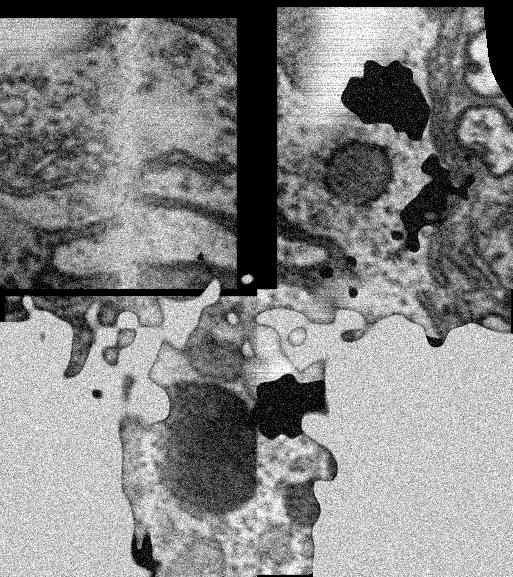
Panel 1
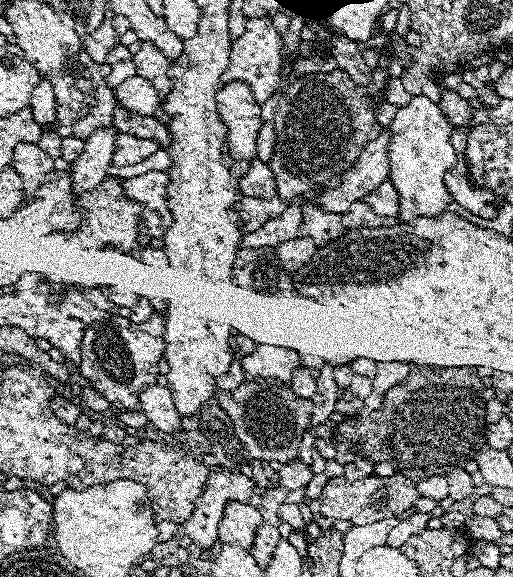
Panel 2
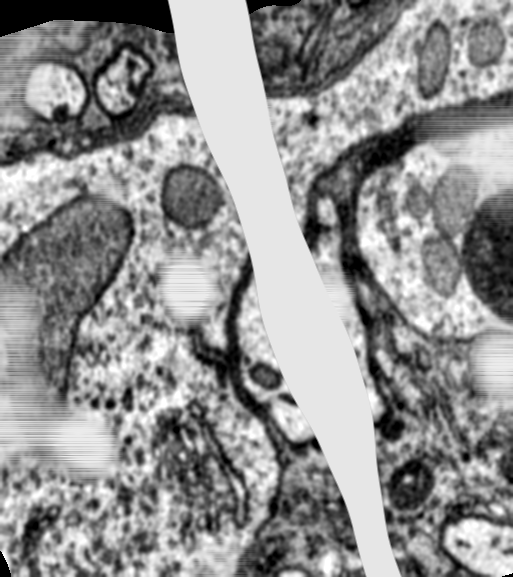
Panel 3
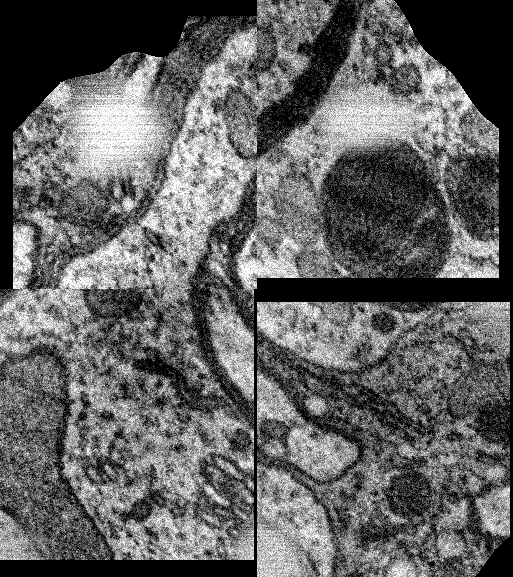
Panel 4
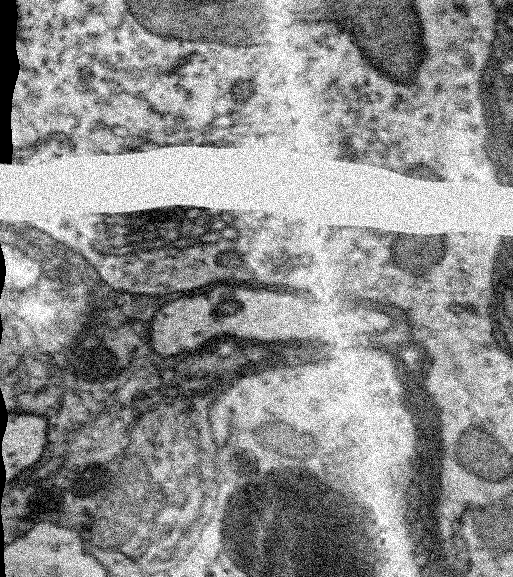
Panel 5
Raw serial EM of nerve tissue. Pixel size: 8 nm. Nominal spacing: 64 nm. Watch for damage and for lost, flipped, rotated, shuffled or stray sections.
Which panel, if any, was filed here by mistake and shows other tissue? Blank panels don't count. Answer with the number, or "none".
2

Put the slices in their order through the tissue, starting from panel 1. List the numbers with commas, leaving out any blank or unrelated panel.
1, 3, 4, 5

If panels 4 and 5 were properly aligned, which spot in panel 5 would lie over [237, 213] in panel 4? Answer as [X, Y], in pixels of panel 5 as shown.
[430, 384]

